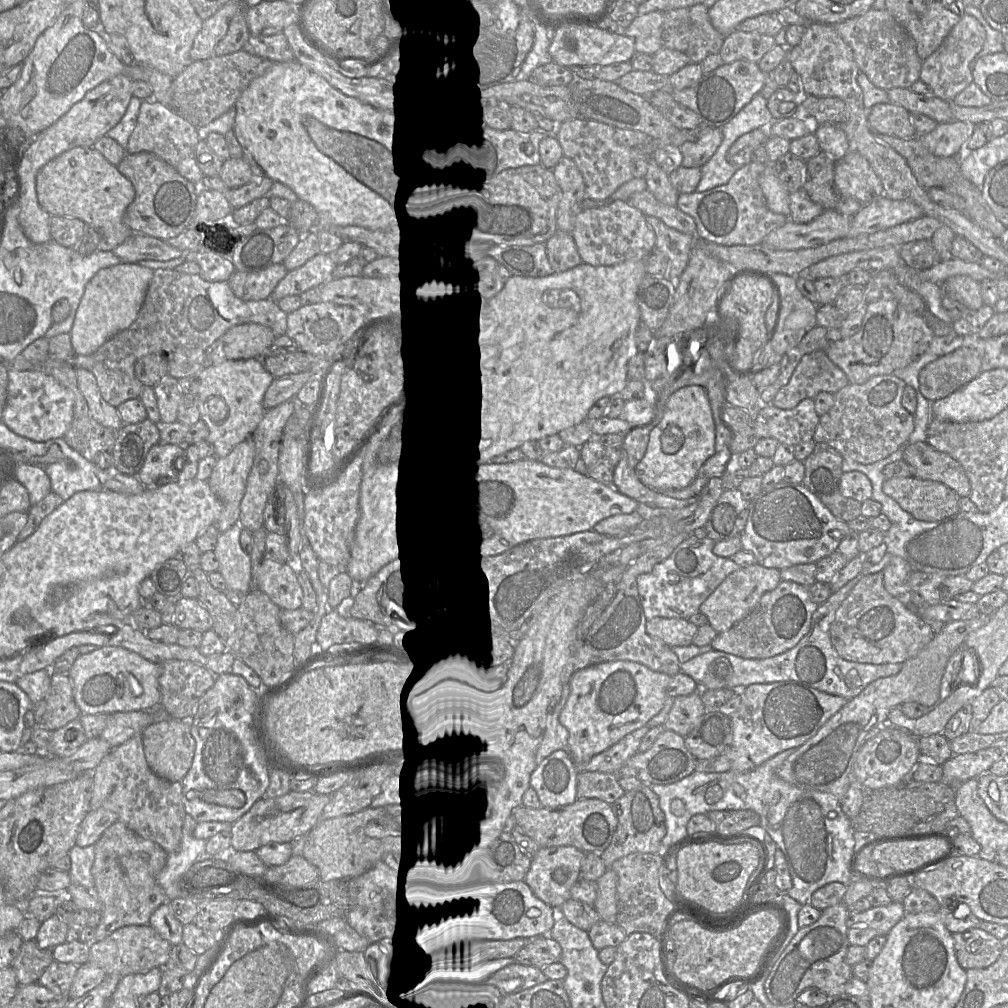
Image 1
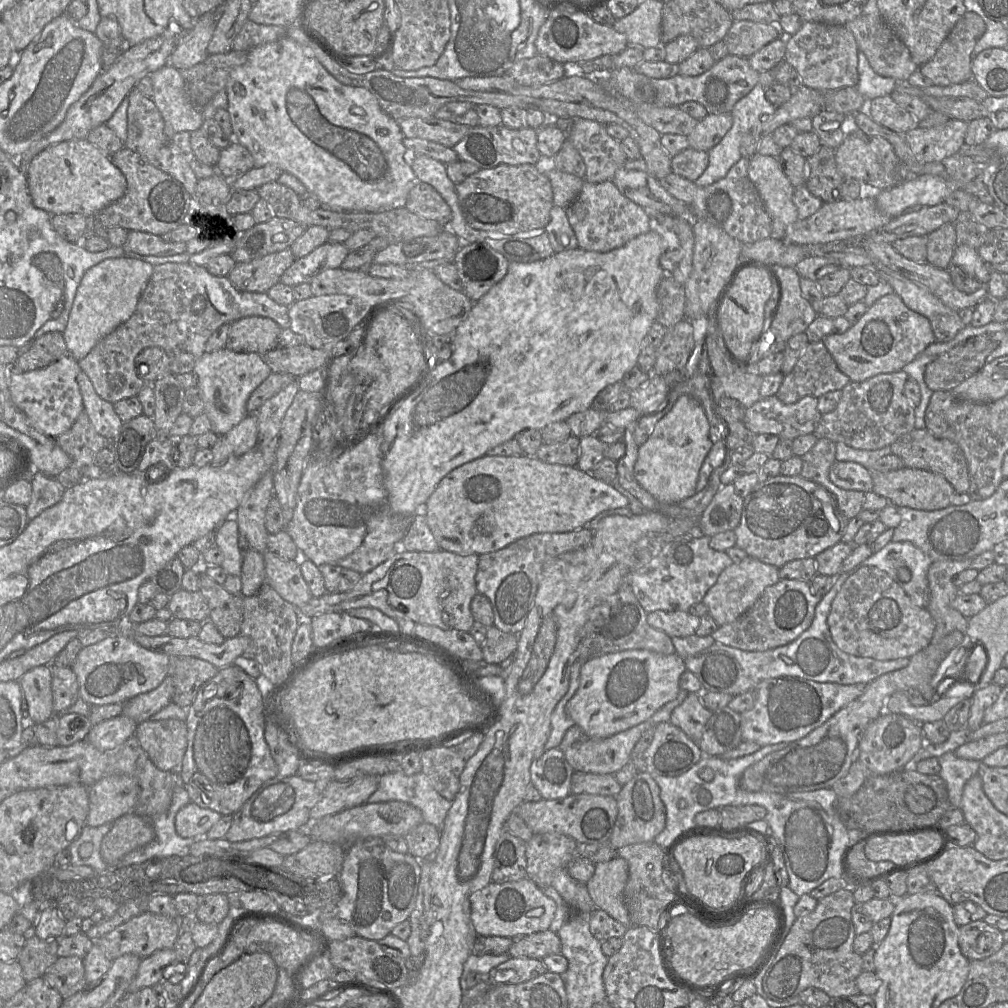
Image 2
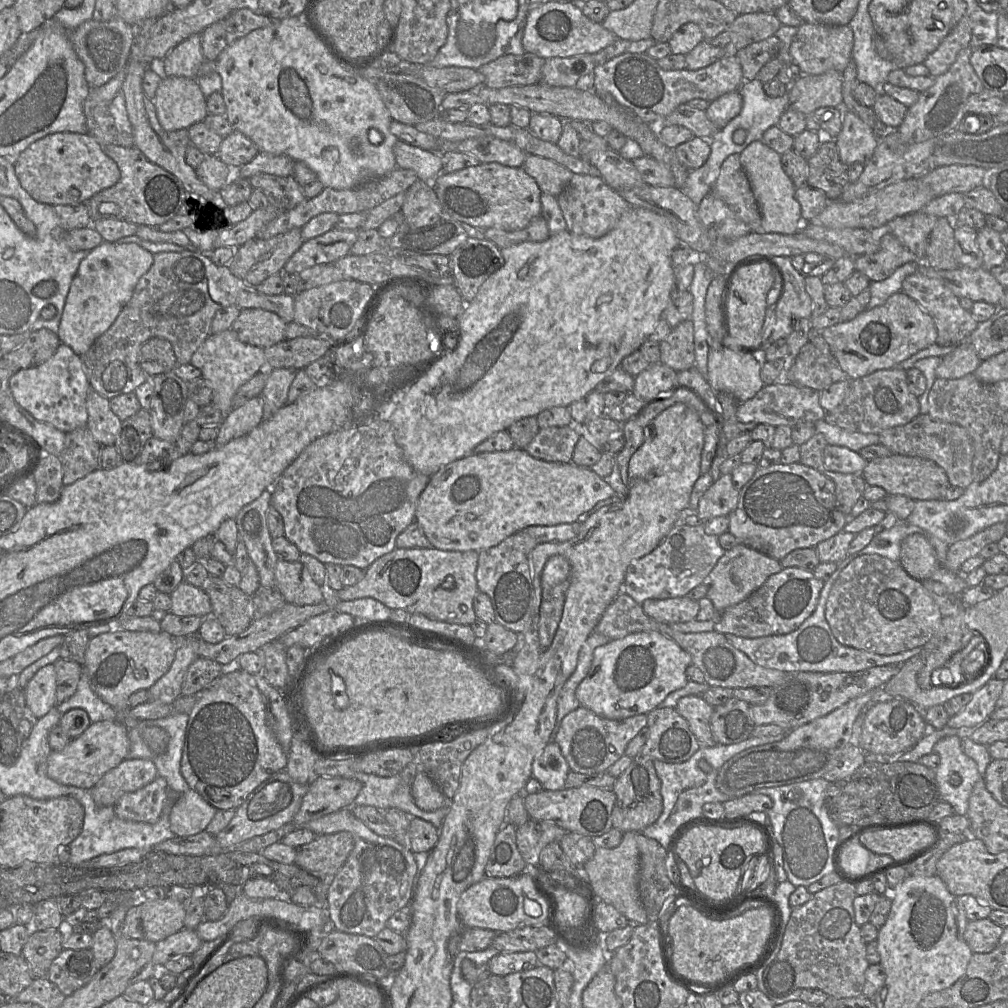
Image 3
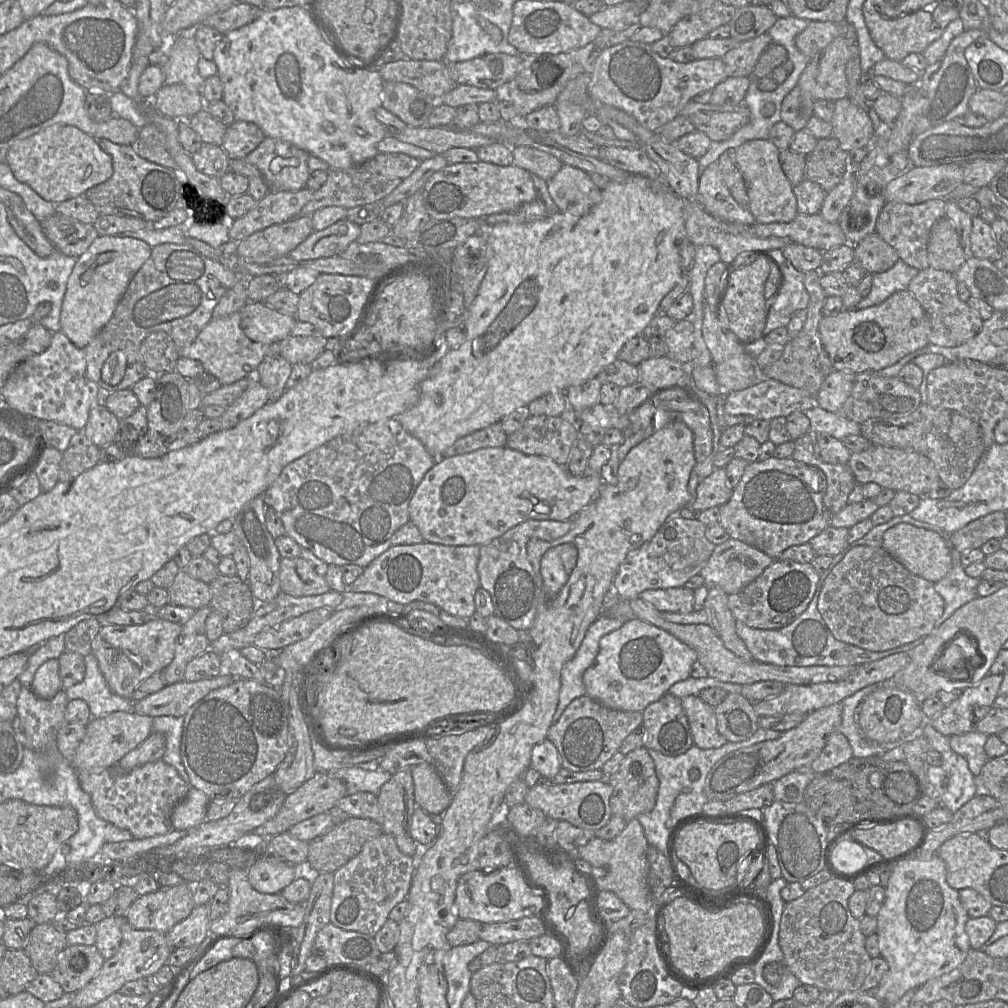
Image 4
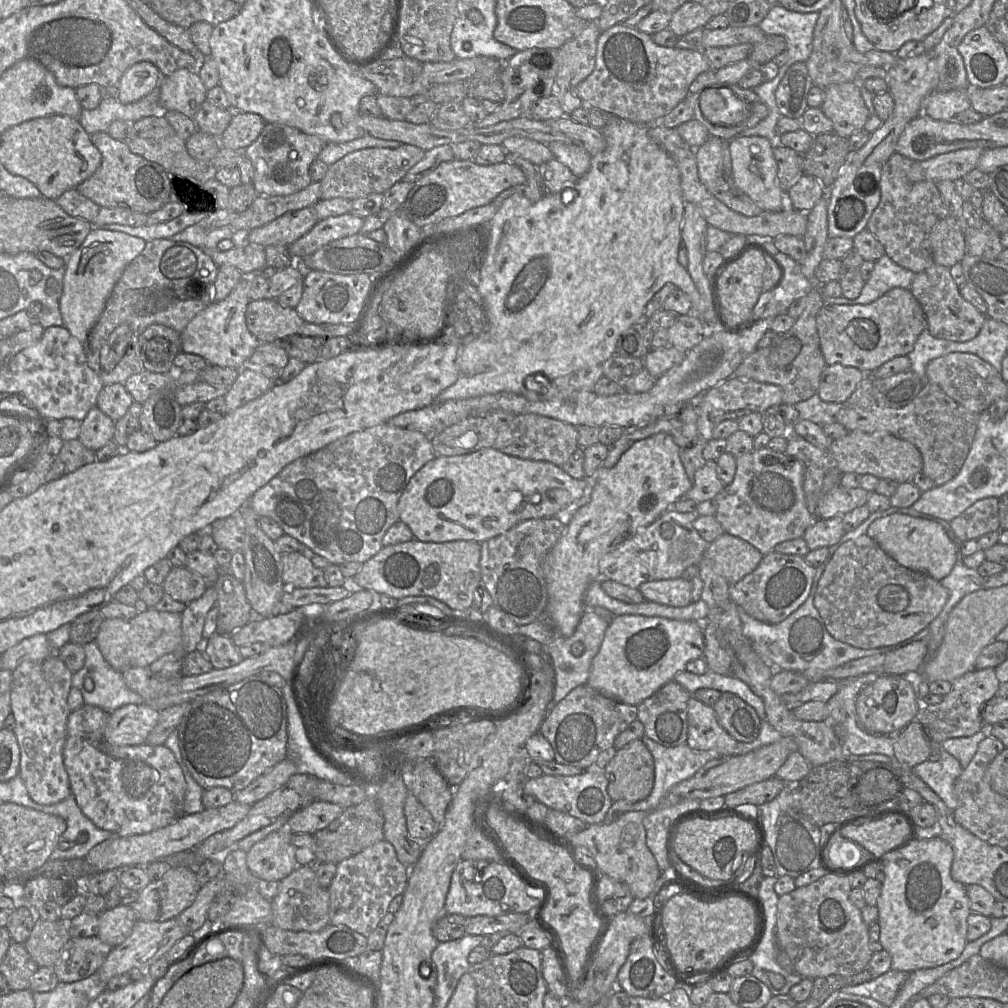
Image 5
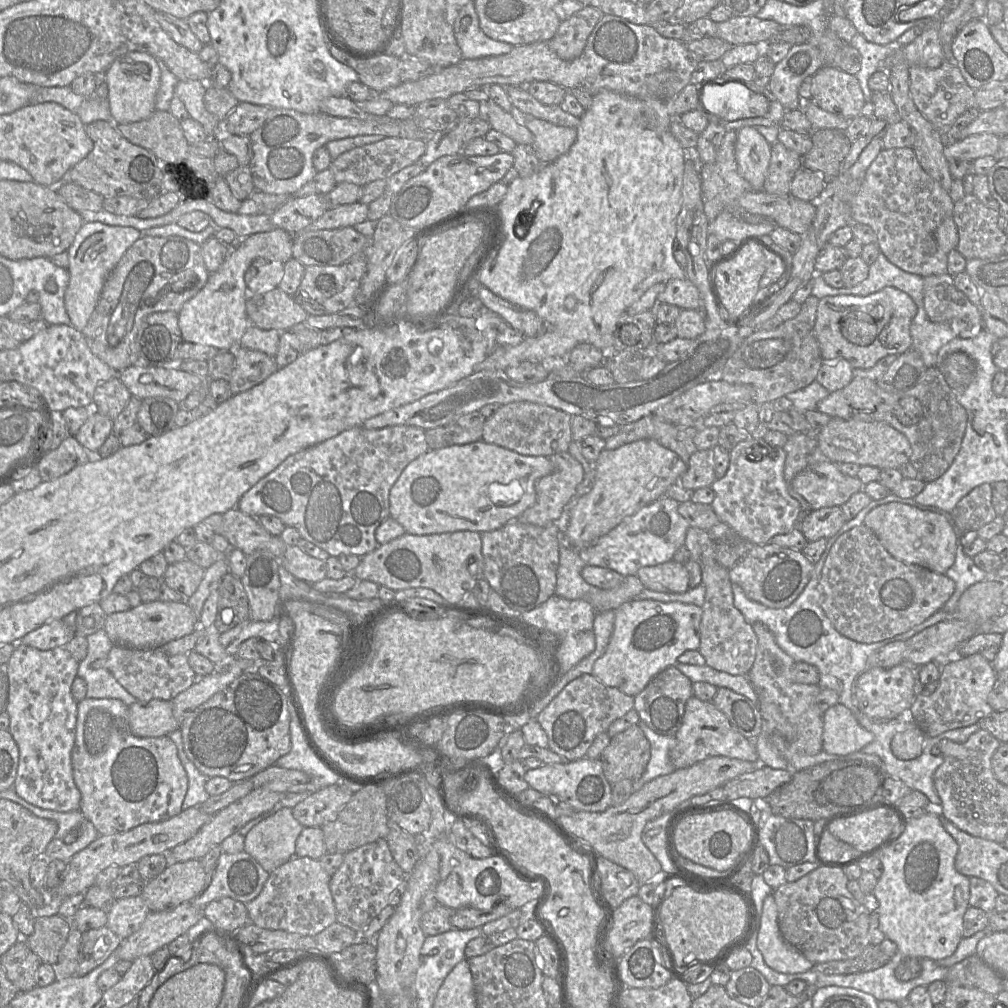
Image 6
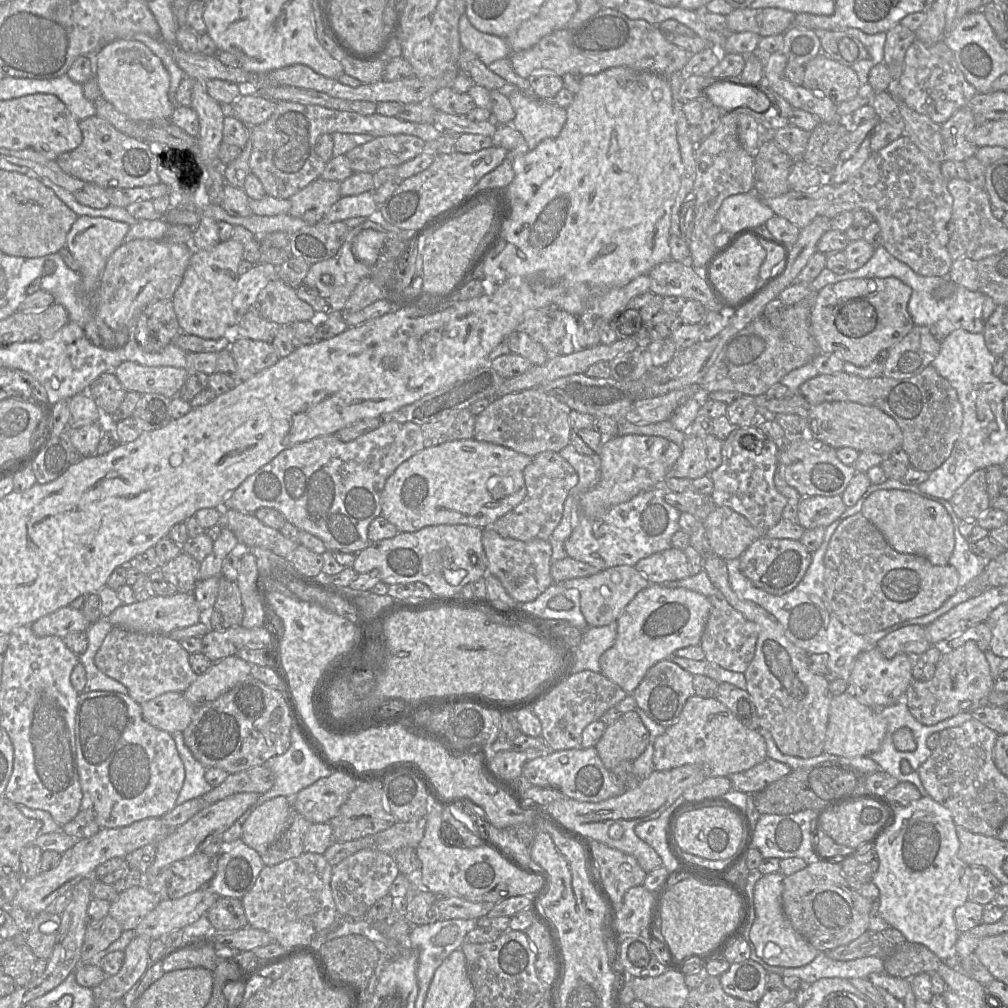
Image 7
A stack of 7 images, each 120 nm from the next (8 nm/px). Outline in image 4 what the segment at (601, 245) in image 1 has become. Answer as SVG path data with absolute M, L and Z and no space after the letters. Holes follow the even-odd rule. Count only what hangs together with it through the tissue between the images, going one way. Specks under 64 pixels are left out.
M563 164L557 174L546 182L551 198L559 211L564 214L581 218L601 201L602 190L595 185L590 175L582 169Z

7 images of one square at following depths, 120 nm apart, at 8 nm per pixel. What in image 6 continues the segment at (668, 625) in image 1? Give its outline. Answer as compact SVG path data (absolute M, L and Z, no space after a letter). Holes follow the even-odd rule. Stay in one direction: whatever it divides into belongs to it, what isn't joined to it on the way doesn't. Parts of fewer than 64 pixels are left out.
M674 559L655 566L642 567L637 576L645 588L656 592L684 593L690 589L686 566Z

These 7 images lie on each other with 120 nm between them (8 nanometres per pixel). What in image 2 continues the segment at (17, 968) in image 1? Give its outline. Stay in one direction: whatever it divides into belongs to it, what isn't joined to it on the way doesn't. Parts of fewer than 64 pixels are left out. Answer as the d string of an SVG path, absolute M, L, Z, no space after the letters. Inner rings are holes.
M34 933L27 935L17 961L22 967L26 982L43 978L45 972L58 959L59 939L43 940Z

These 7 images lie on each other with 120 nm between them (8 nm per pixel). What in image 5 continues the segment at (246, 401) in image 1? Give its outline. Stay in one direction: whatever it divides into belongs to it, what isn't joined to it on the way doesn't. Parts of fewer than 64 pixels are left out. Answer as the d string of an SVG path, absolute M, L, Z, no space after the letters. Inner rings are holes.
M242 273L241 280L225 299L211 303L187 324L180 333L182 351L201 356L212 366L245 368L246 362L261 344L248 330L245 317L253 275Z

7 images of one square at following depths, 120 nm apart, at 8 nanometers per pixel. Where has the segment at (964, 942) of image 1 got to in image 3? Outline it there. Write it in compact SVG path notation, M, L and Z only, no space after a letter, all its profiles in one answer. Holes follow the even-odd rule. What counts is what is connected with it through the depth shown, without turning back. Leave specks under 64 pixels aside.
M985 918L968 921L963 936L972 953L986 954L999 945L1002 931L1001 926Z

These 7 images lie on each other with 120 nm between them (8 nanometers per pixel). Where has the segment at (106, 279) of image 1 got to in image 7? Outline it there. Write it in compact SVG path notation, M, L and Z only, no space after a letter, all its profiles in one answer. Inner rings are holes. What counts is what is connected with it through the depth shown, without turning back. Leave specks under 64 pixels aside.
M78 216L69 230L65 248L67 248L79 264L80 294L90 296L96 291L101 274L111 254L124 242L130 228L125 222L105 217Z

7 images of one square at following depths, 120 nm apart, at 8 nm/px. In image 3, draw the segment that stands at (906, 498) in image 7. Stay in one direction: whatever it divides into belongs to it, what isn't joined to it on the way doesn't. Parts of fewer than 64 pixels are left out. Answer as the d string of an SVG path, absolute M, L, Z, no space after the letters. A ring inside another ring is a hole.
M913 533L901 542L900 564L918 581L927 580L933 575L939 563L927 535Z

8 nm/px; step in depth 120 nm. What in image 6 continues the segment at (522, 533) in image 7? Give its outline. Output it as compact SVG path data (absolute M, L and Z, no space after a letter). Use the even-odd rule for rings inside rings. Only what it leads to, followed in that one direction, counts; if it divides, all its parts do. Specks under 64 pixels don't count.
M568 451L553 454L549 459L553 464L554 471L536 482L536 502L518 517L519 522L545 526L548 523L557 521L563 512L564 506L575 495L577 486L584 480L582 464Z

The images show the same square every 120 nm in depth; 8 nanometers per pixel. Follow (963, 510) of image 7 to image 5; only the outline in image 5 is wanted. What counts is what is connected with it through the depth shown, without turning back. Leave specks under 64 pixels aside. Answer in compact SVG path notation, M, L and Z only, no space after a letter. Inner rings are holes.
M996 497L980 499L954 518L950 525L956 538L964 543L977 540L990 532L999 532L998 502Z

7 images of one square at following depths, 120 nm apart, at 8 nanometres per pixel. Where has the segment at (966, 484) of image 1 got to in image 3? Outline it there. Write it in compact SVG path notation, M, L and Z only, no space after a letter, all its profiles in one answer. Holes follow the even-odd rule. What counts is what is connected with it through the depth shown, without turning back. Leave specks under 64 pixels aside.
M920 413L907 424L891 427L878 434L880 444L892 453L919 457L933 461L947 474L952 486L967 488L972 482L972 462L974 448L967 430L957 424L931 418L928 413Z

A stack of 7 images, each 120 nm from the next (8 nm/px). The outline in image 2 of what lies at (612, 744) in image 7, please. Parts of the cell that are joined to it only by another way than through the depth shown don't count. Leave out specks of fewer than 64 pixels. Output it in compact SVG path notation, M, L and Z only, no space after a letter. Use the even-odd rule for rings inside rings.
M637 772L635 776L622 786L620 793L615 797L618 814L615 820L609 844L615 850L644 842L654 842L666 825L666 809L660 798L660 788L654 778L645 772Z

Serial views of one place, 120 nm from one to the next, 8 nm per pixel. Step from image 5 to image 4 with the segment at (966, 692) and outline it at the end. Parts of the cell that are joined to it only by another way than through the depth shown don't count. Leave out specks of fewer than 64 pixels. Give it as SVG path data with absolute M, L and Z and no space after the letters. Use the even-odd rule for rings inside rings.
M989 674L985 676L976 687L964 689L959 698L954 700L935 718L927 721L939 733L951 737L961 735L975 730L976 724L982 719L987 711L994 706L996 697L999 695L1002 675Z

